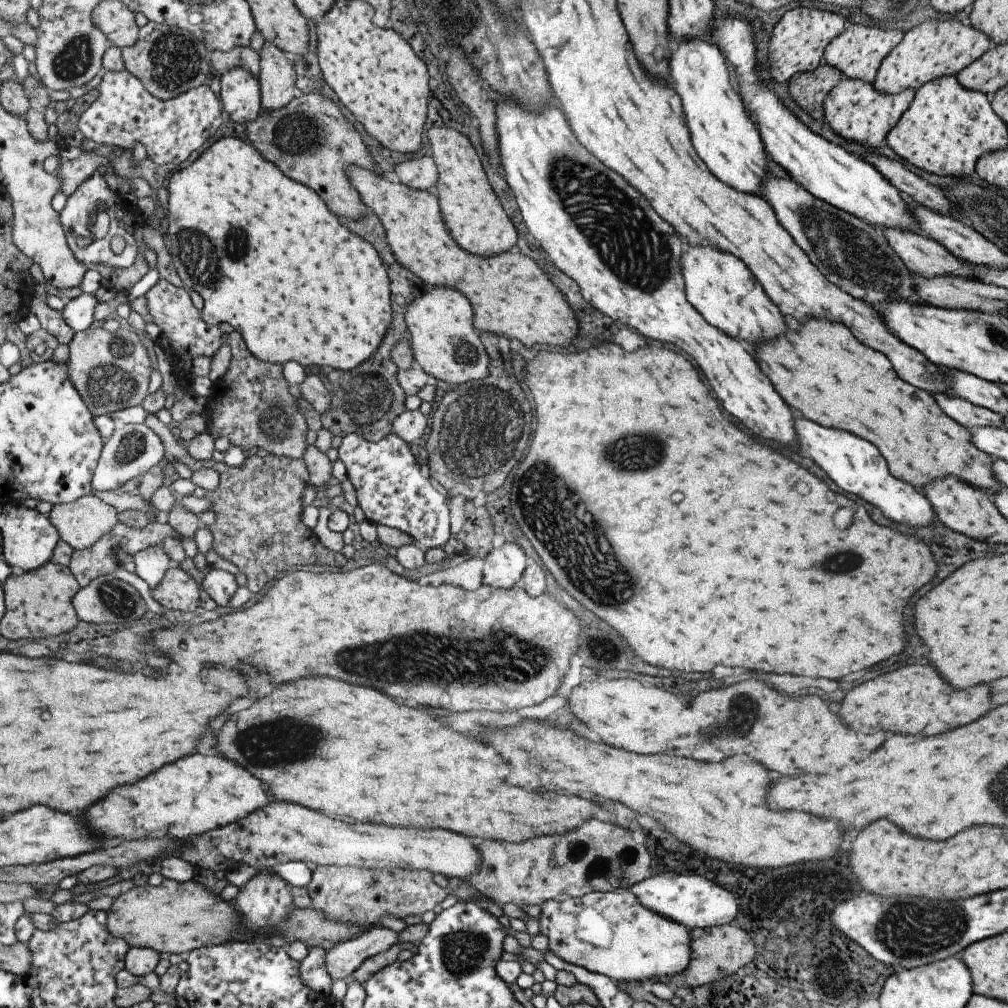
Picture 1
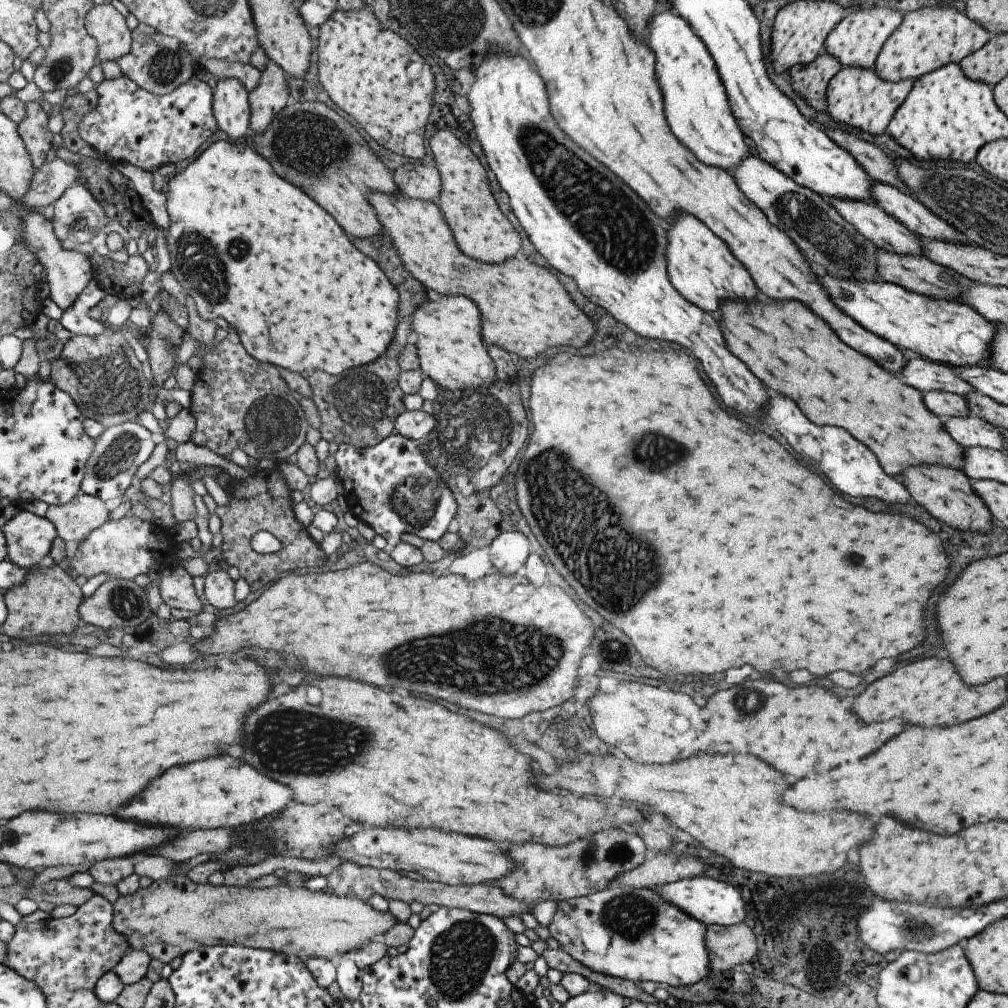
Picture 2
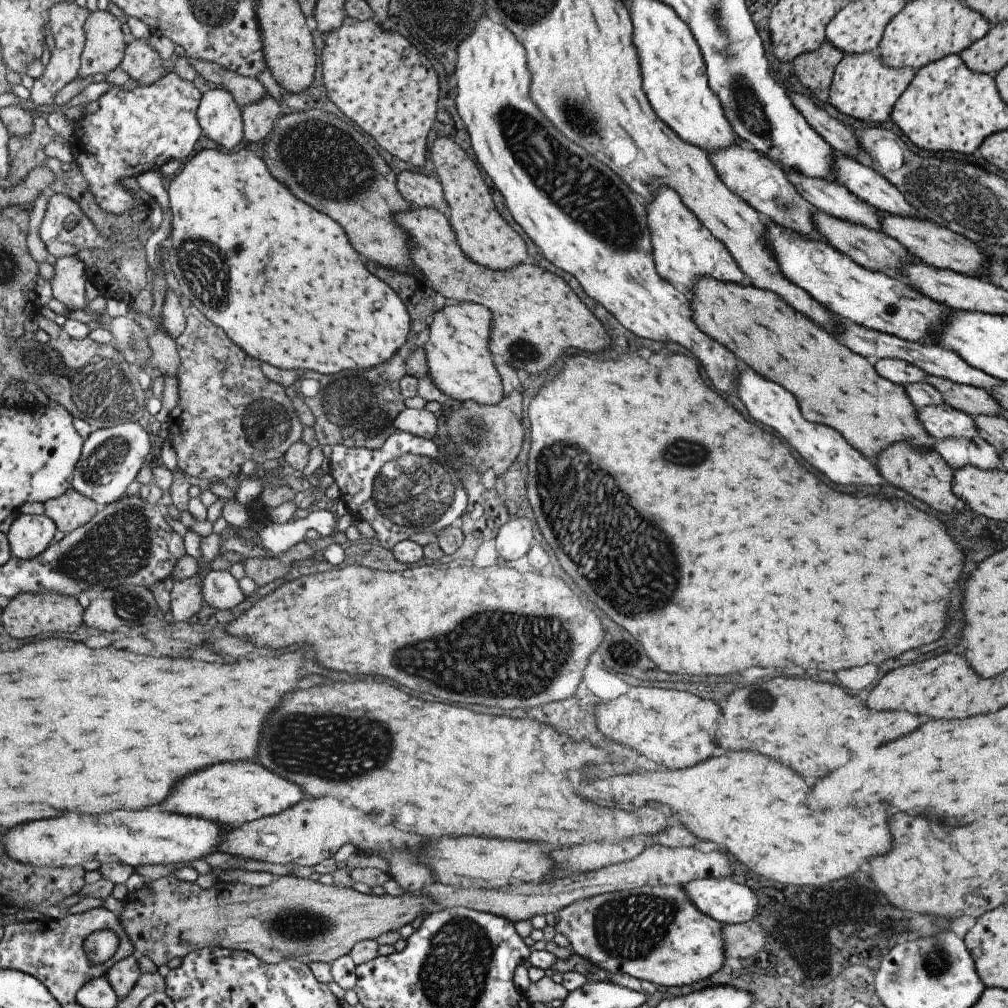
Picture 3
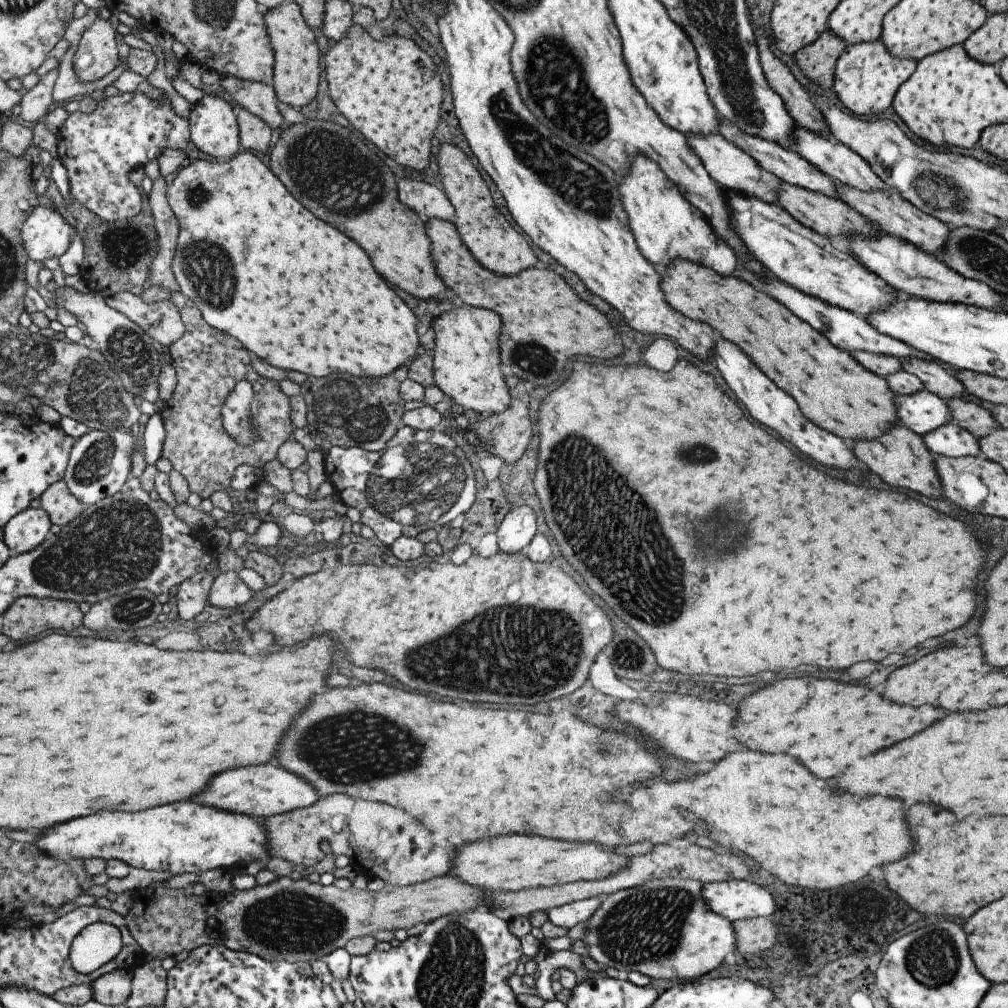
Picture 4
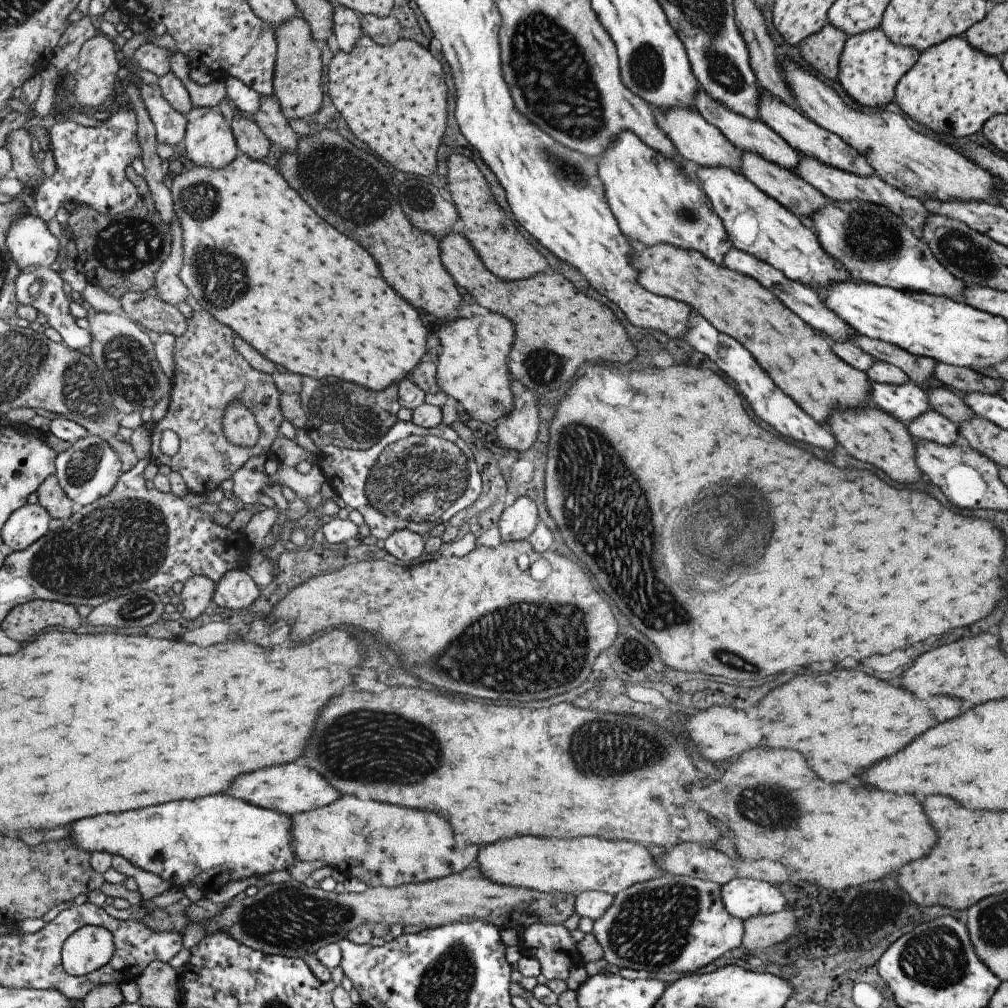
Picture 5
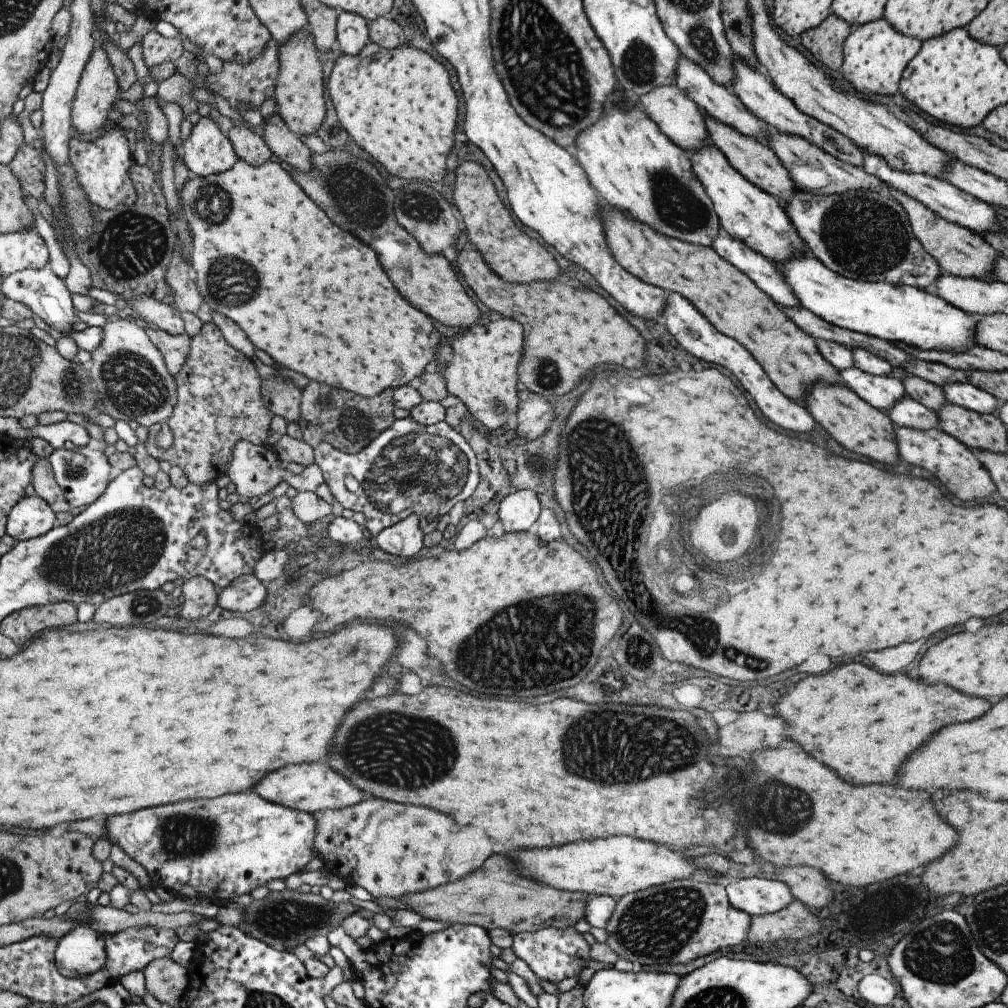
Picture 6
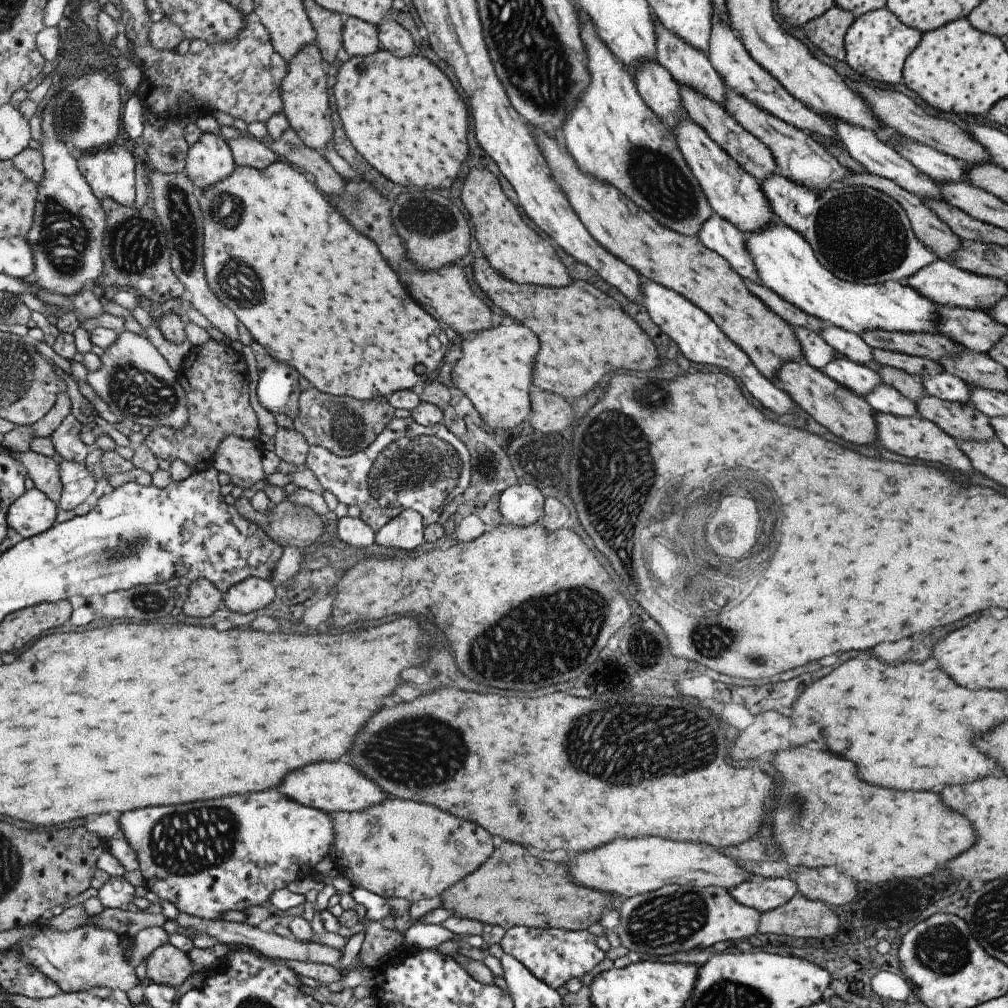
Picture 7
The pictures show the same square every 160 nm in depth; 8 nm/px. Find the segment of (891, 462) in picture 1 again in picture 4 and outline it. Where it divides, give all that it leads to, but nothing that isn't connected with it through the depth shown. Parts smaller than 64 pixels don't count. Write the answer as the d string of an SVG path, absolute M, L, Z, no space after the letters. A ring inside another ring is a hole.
M677 258L664 271L660 271L660 287L664 292L665 302L668 302L673 310L689 320L709 325L723 339L741 348L750 360L753 360L753 364L757 364L757 368L769 380L773 380L773 384L777 384L791 398L795 398L801 414L819 428L841 436L851 444L855 440L876 439L899 424L894 394L883 377L865 370L848 352L835 348L825 340L825 336L821 336L819 332L809 328L809 324L793 316L783 304L753 288L747 281L738 280L737 276L724 277L710 268Z

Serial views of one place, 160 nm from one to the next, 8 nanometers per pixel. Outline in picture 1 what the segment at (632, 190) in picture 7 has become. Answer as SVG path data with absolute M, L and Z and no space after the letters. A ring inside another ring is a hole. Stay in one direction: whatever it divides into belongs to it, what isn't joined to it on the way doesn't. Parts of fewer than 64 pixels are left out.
M708 246L689 248L681 255L680 265L684 282L684 293L689 304L703 320L726 334L729 338L743 342L747 348L773 340L785 330L785 322L775 304L761 292L761 286L753 280L751 272L741 260L713 250Z

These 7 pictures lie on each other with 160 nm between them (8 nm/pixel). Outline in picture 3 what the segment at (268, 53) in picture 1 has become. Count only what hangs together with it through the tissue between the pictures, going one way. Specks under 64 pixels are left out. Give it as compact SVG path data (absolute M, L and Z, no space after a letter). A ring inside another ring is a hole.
M266 92L260 101L240 107L243 143L263 142L282 111L280 104Z

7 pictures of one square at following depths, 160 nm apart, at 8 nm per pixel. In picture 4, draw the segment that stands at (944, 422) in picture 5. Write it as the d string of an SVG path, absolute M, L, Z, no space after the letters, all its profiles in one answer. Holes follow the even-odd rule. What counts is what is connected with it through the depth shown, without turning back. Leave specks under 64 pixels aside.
M951 422L924 434L922 439L933 456L981 456L978 440L970 432Z

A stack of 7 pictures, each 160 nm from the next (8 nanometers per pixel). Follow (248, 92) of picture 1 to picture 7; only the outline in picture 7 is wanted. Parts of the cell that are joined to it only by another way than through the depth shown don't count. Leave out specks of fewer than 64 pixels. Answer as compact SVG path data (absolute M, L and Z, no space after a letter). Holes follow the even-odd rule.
M201 132L199 139L188 146L184 168L197 190L223 180L235 167L228 144L219 135Z

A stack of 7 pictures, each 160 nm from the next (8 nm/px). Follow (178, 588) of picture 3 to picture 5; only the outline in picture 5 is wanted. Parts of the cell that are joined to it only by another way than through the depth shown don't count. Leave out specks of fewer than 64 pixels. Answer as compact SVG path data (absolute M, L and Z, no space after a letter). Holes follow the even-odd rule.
M206 576L189 577L177 595L178 601L183 606L181 616L185 620L193 620L205 612L208 607L207 604L212 600L214 588L215 583Z

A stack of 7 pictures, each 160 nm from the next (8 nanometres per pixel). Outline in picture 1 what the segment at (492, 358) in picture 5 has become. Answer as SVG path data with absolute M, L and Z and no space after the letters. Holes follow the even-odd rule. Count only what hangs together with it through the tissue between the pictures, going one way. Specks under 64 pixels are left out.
M429 287L403 309L413 362L421 367L431 380L439 379L447 384L458 385L487 376L488 356L479 340L479 333L473 326L470 302L458 290L449 287Z

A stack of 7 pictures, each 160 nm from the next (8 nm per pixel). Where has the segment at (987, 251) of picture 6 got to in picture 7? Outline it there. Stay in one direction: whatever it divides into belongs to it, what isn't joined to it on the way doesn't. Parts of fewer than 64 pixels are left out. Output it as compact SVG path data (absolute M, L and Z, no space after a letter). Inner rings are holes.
M867 172L851 174L841 181L839 185L841 186L843 184L871 187L885 193L887 196L893 198L893 200L896 200L906 212L906 217L908 218L911 230L916 236L916 239L921 242L925 248L928 248L940 261L953 262L953 260L950 260L950 257L961 248L962 240L956 234L953 234L953 231L944 222L941 222L933 211L930 211L930 208L921 198L903 190L891 179L872 175Z

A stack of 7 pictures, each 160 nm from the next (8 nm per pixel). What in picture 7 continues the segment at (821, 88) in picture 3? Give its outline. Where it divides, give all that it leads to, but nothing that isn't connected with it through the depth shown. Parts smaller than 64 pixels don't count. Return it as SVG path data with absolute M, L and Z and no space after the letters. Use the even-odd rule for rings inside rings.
M833 4L821 16L807 21L801 28L812 46L817 47L829 58L843 61L844 36L854 19L849 11Z

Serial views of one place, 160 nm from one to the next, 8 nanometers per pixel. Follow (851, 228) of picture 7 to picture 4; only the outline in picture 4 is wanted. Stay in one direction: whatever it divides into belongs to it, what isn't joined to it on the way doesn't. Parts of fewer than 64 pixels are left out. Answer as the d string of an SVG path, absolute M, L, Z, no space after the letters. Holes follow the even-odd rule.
M878 230L875 237L851 235L846 237L851 242L853 258L857 256L859 263L873 274L880 276L890 287L900 295L917 297L938 303L963 303L989 310L999 311L1004 306L1003 295L994 291L981 281L966 279L943 261L904 240L886 235Z

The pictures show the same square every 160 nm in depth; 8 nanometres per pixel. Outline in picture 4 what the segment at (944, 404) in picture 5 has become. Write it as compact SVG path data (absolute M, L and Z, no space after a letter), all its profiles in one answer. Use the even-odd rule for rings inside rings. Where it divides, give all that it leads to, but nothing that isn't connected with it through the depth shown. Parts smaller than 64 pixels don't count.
M966 398L949 399L945 402L952 416L950 422L964 428L976 439L987 436L999 426L989 411Z

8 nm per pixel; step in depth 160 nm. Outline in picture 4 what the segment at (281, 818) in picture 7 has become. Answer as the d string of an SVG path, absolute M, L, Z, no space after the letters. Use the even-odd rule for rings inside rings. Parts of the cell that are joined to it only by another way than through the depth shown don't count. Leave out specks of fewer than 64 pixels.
M177 802L148 808L141 812L97 812L93 816L75 818L57 826L47 828L34 845L51 859L67 861L69 859L104 858L117 859L128 867L137 867L148 871L167 871L172 875L185 873L199 875L205 870L219 868L233 871L235 866L252 860L268 860L264 844L263 819L254 819L247 815L215 810L194 802Z

